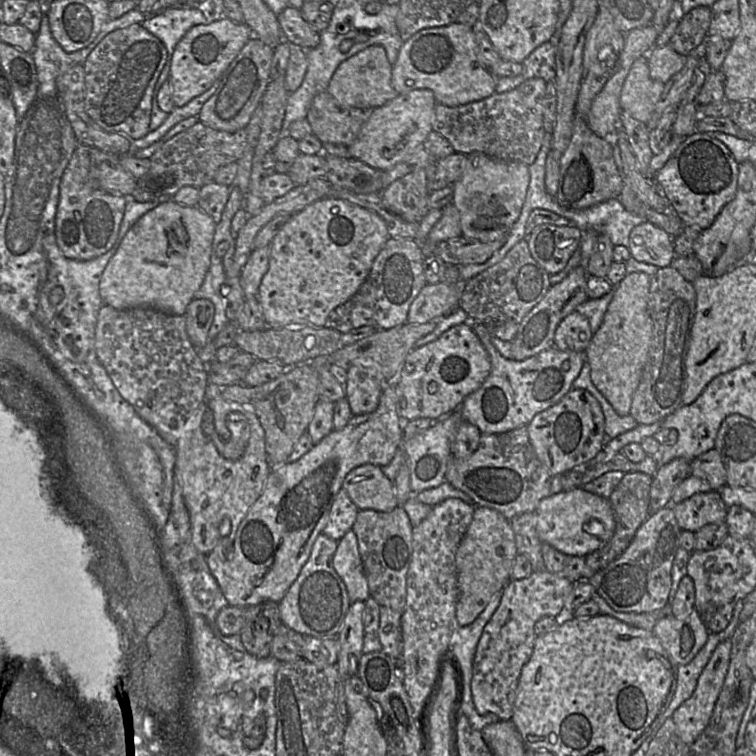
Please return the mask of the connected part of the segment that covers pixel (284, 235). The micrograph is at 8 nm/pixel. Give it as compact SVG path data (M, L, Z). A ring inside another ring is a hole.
M323 198L293 214L269 245L268 271L256 296L267 327L326 327L330 313L358 292L389 237L386 224L377 213L340 199Z

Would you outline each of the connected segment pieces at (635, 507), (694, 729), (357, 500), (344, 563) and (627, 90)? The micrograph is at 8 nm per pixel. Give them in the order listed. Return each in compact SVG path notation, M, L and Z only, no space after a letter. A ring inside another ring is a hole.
M627 472L615 487L609 497L615 520L615 530L610 540L604 546L585 556L585 562L591 569L599 571L605 568L629 546L637 529L651 513L649 509L649 492L652 479L653 476L643 472Z
M731 639L722 641L716 646L698 678L693 693L673 712L671 716L676 724L678 735L685 743L692 743L709 723L715 703L728 672L731 648Z
M373 464L354 468L344 478L341 488L359 510L389 512L399 506L394 482Z
M351 529L338 541L332 565L345 584L351 602L365 601L370 597L357 537Z
M647 56L634 61L620 95L621 110L646 124L660 100L665 84L650 76Z

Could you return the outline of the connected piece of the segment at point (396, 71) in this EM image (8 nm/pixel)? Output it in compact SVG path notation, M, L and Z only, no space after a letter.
M455 22L422 29L403 41L397 60L392 65L391 85L398 94L429 89L437 104L456 107L492 95L496 77L478 59L478 45L472 27Z

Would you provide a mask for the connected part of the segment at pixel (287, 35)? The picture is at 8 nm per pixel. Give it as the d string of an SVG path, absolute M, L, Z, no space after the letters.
M288 7L277 15L285 41L295 44L303 50L319 45L320 34L303 18L299 9Z

